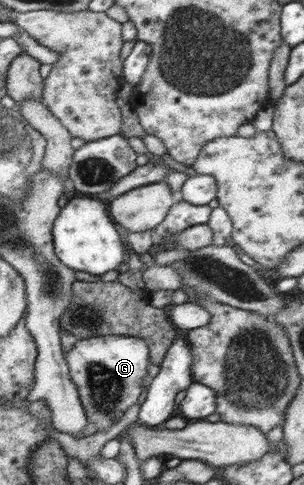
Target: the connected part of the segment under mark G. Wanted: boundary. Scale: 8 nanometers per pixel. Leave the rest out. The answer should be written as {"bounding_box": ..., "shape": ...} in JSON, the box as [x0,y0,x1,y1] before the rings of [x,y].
{"bounding_box":[66,334,150,432],"shape":[[[109,334],[79,339],[66,354],[70,373],[78,386],[87,419],[97,429],[105,432],[113,426],[117,417],[122,417],[143,396],[145,376],[150,368],[150,346],[134,335]]]}

